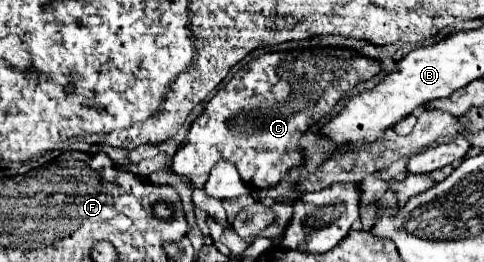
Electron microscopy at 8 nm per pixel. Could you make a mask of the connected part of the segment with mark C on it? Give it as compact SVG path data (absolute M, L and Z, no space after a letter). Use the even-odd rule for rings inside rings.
M304 49L304 51L284 51L266 53L252 59L242 67L208 103L204 115L194 119L190 127L190 141L182 145L172 161L172 171L184 177L192 187L202 187L210 175L216 161L232 161L246 185L256 189L274 187L292 167L302 165L304 157L298 153L296 145L310 129L320 113L330 113L334 105L346 95L354 85L372 79L380 73L380 61L372 61L348 49Z

